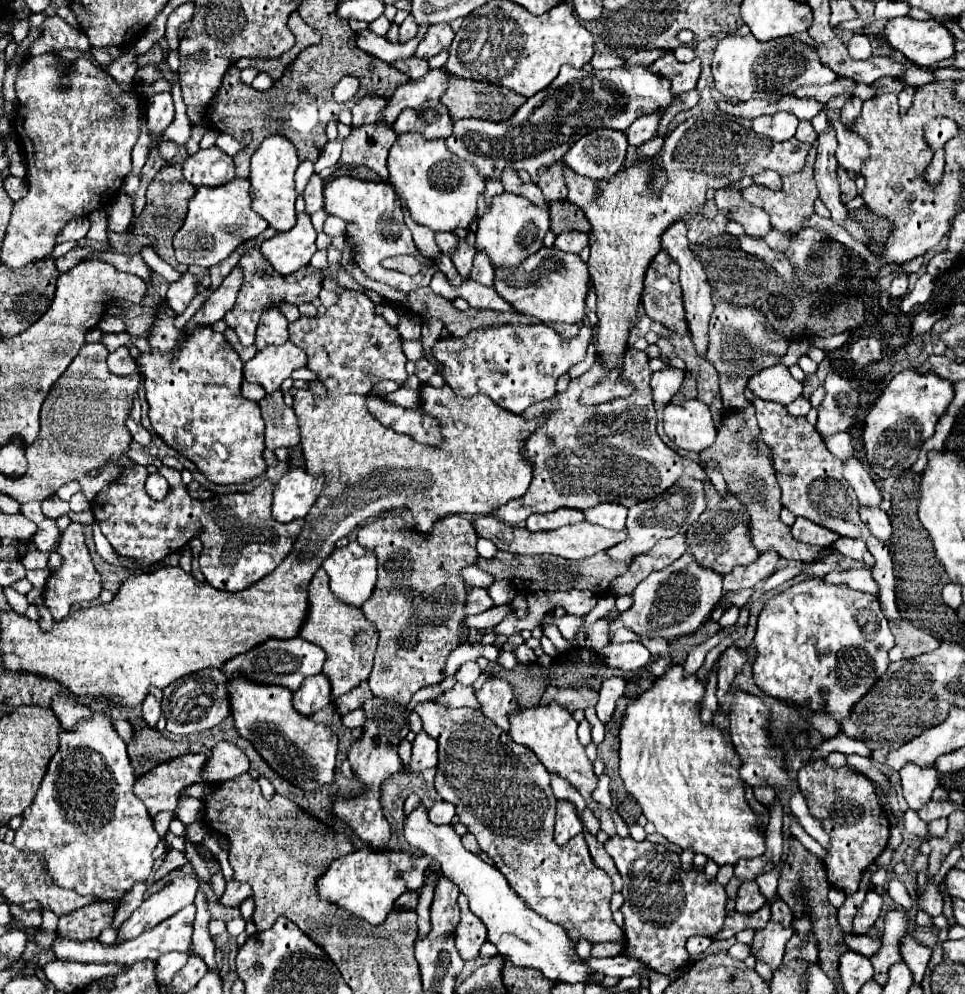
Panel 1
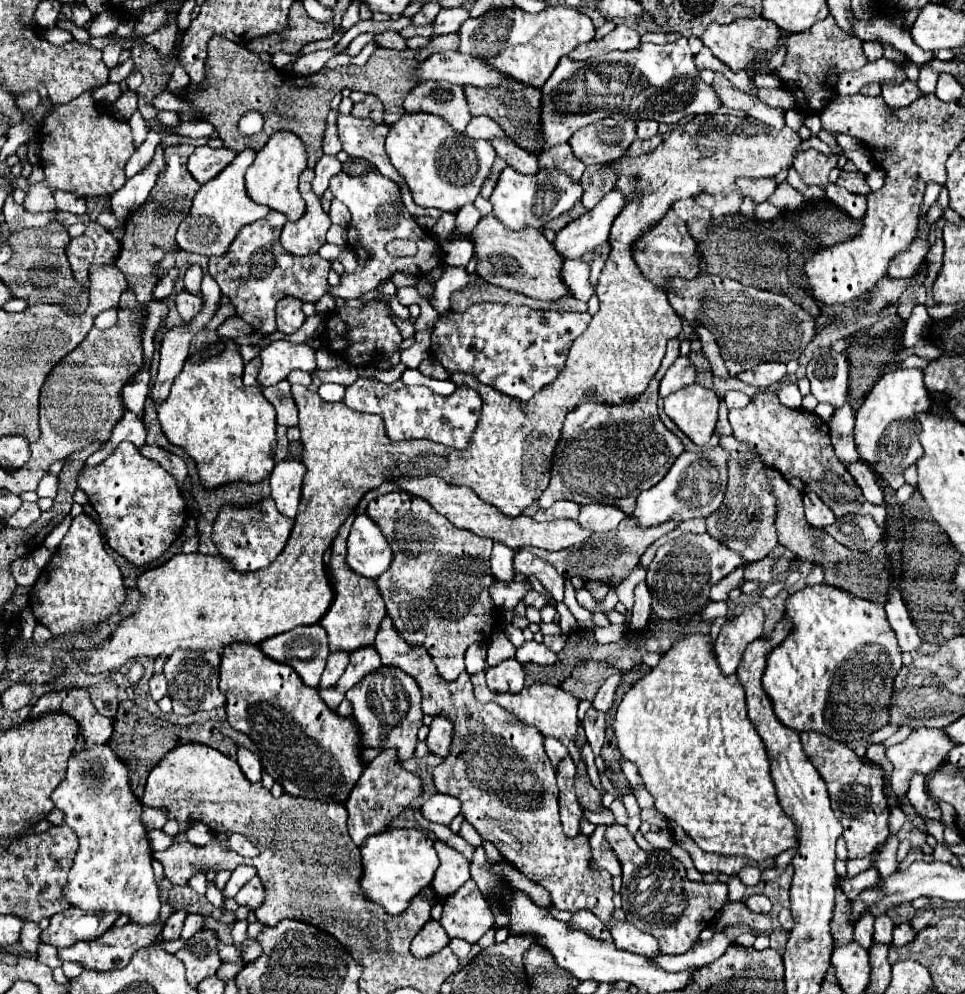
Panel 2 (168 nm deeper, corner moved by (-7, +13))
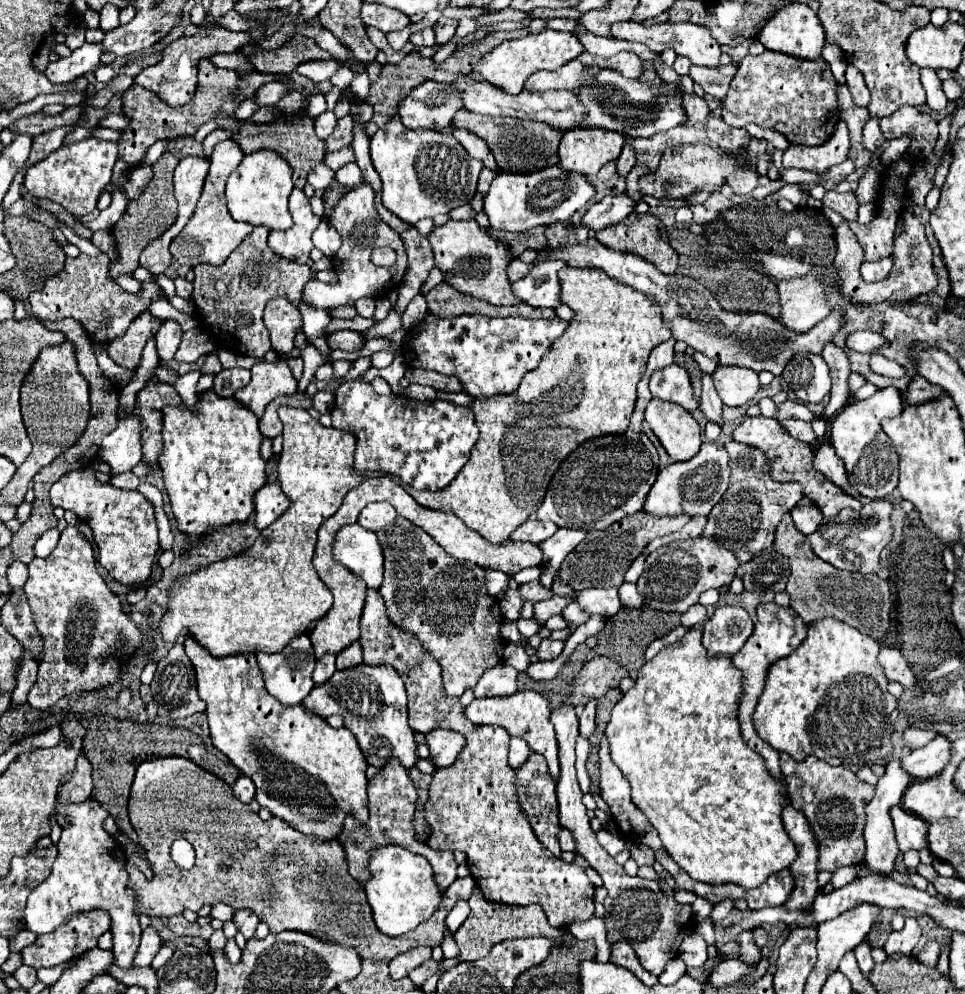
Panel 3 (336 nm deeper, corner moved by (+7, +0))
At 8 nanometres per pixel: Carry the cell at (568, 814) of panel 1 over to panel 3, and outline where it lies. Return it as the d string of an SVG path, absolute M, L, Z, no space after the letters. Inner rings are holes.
M534 753L530 755L530 759L516 769L516 787L518 787L518 797L520 797L520 803L522 803L522 809L524 813L528 815L534 831L536 831L536 837L544 843L546 849L550 849L556 857L562 855L562 849L560 849L560 843L558 843L558 831L562 829L560 827L560 819L558 819L558 801L556 801L556 785L548 773L548 765L546 761Z

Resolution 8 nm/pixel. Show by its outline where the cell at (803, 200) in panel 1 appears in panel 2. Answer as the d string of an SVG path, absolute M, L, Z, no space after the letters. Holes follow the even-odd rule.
M806 150L794 158L794 168L806 184L822 184L828 182L828 174L832 168L836 168L836 162L836 154L826 156L818 150Z

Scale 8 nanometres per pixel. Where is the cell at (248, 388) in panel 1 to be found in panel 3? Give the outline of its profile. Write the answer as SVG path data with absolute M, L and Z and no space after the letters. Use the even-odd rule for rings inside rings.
M232 367L232 369L222 369L216 379L214 379L214 391L220 397L232 397L240 387L248 385L250 381L250 371L242 367Z

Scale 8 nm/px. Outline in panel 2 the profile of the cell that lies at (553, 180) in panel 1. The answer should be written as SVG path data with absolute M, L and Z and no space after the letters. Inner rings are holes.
M558 144L552 146L550 150L546 150L542 156L538 156L538 162L542 168L558 168L558 170L566 170L566 174L570 174L572 178L580 178L582 172L586 170L586 166L574 156L574 152L570 150L570 144Z

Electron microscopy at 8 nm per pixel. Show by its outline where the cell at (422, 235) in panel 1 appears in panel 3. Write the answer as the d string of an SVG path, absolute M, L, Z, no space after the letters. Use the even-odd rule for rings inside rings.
M326 111L326 113L318 115L314 129L320 139L328 139L328 135L332 135L332 131L334 131L334 113Z

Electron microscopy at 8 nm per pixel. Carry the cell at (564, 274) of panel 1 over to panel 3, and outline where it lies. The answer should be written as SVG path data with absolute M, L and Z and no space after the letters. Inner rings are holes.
M476 219L470 221L448 221L442 227L432 229L430 245L436 257L436 267L442 269L444 281L450 283L464 295L472 295L484 299L492 305L518 305L520 297L512 291L512 281L508 279L508 267L514 261L512 249L508 243L492 237L486 229L482 229Z

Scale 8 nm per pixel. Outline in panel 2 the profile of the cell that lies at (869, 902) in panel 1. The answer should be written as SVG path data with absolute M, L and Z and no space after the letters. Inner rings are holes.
M870 914L862 916L854 926L854 942L858 942L862 948L870 950L870 946L872 946L872 930L874 930L874 918Z

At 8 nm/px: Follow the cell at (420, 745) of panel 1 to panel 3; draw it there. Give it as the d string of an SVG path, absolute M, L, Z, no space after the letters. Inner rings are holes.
M432 729L426 733L426 745L430 749L430 761L436 765L436 769L448 767L460 753L464 735L448 729Z

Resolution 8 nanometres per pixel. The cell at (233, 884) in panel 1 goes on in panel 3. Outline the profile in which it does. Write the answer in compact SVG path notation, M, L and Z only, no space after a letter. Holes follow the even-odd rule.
M236 909L234 913L234 925L238 927L238 931L246 937L246 939L252 939L254 931L256 931L256 925L258 925L258 917L254 911L248 911L248 909Z

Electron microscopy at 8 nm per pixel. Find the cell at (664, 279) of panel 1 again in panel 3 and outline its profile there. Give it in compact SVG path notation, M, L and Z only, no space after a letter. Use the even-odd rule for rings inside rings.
M632 211L632 215L628 215L624 221L616 223L612 227L606 227L604 231L598 231L596 239L600 243L604 243L606 247L616 249L616 251L628 251L632 255L640 255L642 259L648 259L662 273L676 273L676 269L678 269L678 255L676 255L676 249L668 241L666 227L652 213Z

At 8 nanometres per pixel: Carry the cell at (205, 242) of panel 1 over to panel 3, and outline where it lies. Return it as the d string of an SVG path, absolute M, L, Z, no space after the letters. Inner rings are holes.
M232 139L222 141L222 143L216 145L216 149L214 149L214 153L210 157L210 171L208 171L208 177L206 177L206 183L204 183L198 207L192 213L192 219L188 219L186 227L180 231L180 235L176 235L176 239L170 243L170 253L172 253L172 257L180 265L188 265L188 267L194 267L198 263L222 265L226 261L226 257L254 229L248 223L234 221L232 215L230 215L230 211L226 209L226 197L224 197L226 179L240 165L242 159L244 159L244 153L240 151L240 147Z

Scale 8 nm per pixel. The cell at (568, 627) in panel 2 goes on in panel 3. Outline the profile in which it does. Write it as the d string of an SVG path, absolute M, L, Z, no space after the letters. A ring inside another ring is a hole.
M554 595L548 601L538 601L538 603L534 603L534 617L532 619L538 625L544 625L552 615L560 613L570 601L574 601L574 595L570 595L570 597L558 597L558 595Z

